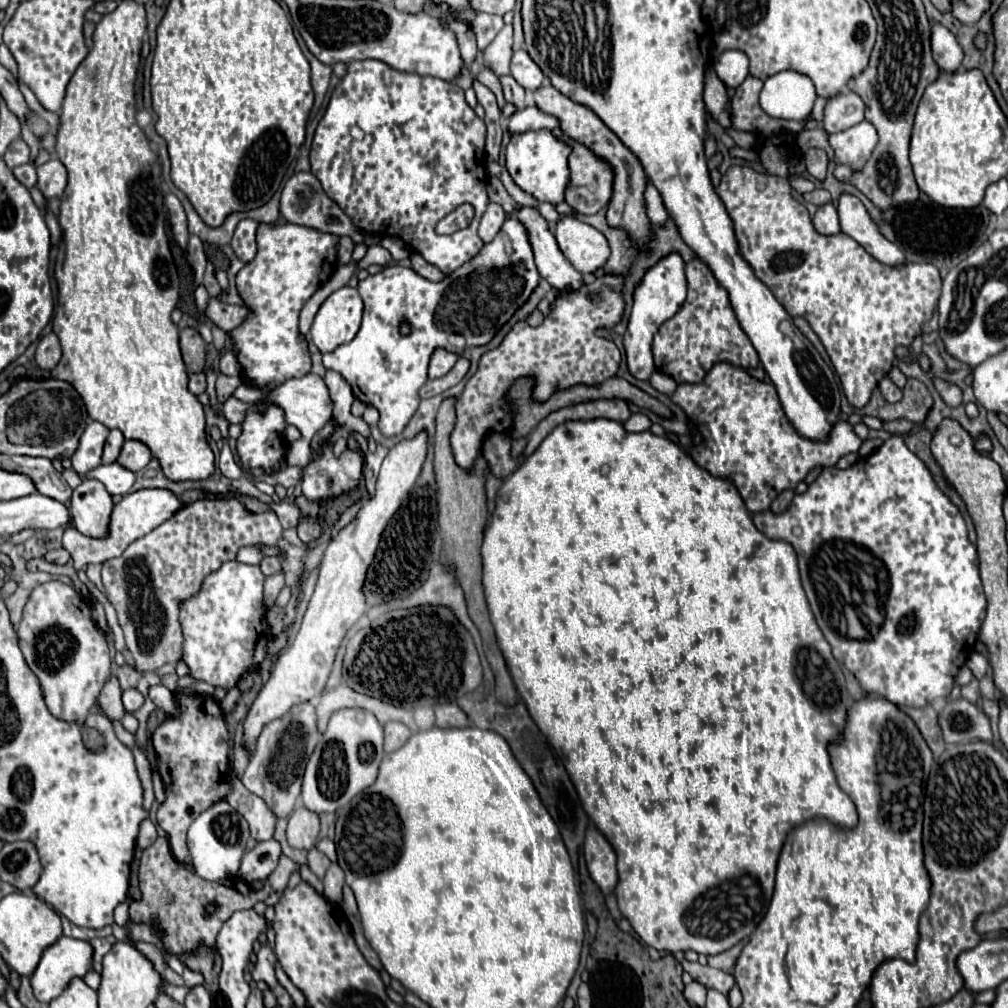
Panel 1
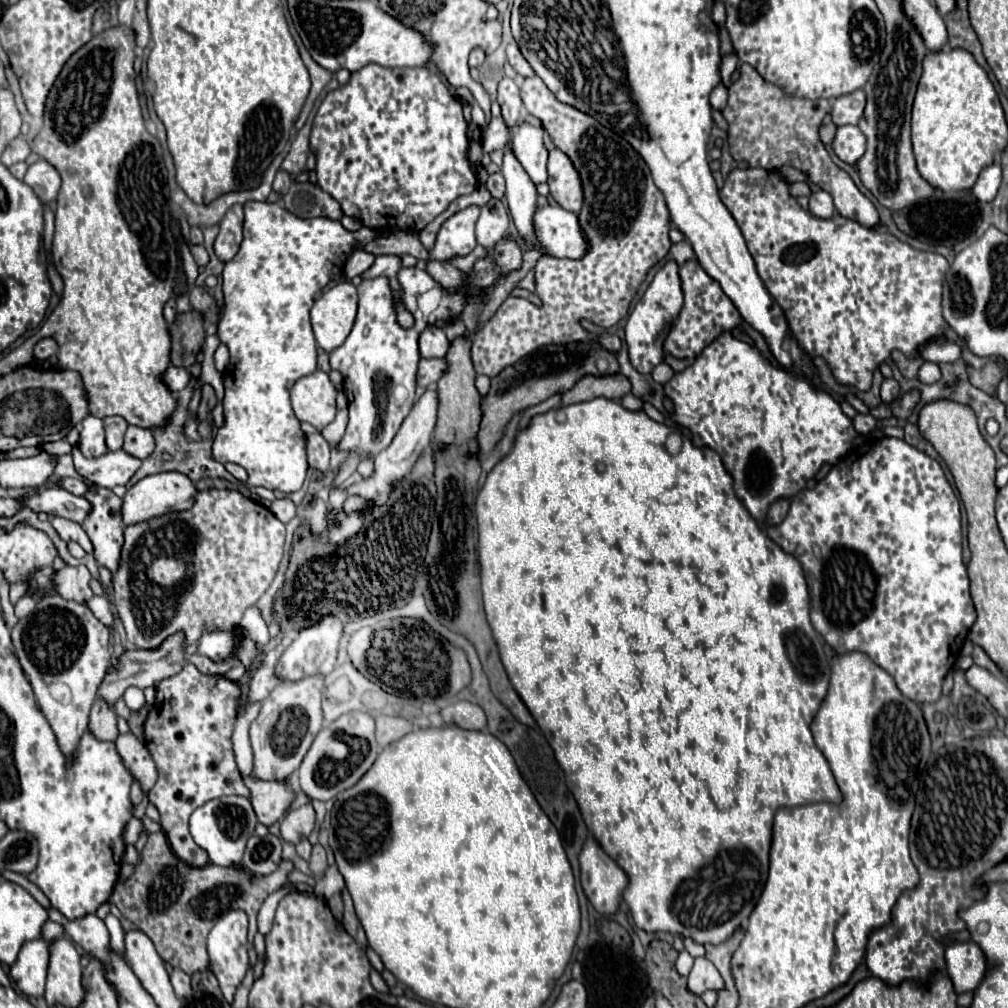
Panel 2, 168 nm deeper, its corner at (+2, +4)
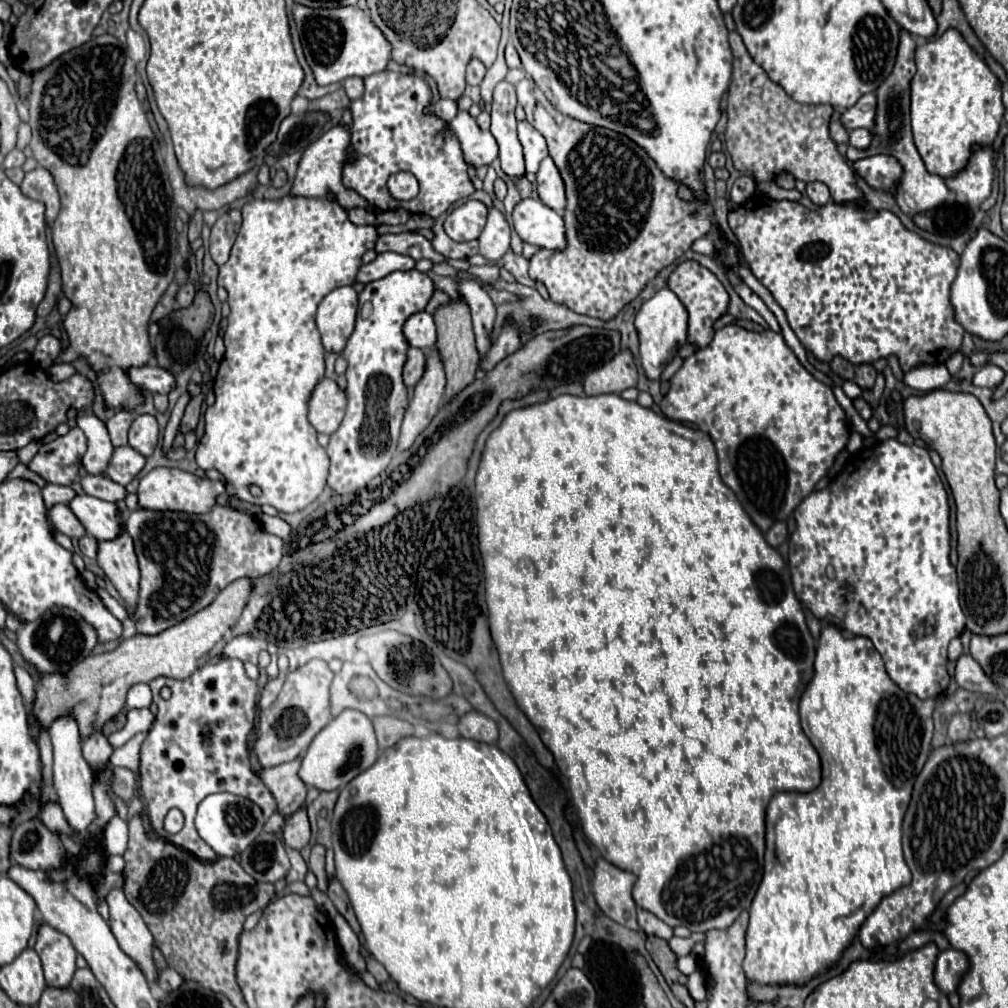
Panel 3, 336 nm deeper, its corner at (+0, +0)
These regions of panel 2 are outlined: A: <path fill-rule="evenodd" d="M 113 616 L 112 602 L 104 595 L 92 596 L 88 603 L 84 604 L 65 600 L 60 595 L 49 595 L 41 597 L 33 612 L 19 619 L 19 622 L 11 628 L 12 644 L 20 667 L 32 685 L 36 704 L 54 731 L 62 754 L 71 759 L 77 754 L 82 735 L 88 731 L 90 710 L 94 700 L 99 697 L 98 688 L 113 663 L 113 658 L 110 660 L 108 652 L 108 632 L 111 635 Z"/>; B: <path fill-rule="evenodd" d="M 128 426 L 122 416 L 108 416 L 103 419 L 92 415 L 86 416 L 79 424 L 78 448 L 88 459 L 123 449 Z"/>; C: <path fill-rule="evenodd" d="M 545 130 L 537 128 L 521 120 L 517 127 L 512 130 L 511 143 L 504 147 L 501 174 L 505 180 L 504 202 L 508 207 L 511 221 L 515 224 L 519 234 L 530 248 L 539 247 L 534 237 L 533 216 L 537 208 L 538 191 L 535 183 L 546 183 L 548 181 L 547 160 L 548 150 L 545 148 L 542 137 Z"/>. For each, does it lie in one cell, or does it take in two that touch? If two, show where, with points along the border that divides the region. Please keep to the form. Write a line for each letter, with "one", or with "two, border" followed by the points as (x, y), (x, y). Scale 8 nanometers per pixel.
A: two, border (87, 603), (87, 607), (110, 629)
B: two, border (103, 419), (105, 446), (109, 450)
C: two, border (510, 144), (513, 154), (534, 183)

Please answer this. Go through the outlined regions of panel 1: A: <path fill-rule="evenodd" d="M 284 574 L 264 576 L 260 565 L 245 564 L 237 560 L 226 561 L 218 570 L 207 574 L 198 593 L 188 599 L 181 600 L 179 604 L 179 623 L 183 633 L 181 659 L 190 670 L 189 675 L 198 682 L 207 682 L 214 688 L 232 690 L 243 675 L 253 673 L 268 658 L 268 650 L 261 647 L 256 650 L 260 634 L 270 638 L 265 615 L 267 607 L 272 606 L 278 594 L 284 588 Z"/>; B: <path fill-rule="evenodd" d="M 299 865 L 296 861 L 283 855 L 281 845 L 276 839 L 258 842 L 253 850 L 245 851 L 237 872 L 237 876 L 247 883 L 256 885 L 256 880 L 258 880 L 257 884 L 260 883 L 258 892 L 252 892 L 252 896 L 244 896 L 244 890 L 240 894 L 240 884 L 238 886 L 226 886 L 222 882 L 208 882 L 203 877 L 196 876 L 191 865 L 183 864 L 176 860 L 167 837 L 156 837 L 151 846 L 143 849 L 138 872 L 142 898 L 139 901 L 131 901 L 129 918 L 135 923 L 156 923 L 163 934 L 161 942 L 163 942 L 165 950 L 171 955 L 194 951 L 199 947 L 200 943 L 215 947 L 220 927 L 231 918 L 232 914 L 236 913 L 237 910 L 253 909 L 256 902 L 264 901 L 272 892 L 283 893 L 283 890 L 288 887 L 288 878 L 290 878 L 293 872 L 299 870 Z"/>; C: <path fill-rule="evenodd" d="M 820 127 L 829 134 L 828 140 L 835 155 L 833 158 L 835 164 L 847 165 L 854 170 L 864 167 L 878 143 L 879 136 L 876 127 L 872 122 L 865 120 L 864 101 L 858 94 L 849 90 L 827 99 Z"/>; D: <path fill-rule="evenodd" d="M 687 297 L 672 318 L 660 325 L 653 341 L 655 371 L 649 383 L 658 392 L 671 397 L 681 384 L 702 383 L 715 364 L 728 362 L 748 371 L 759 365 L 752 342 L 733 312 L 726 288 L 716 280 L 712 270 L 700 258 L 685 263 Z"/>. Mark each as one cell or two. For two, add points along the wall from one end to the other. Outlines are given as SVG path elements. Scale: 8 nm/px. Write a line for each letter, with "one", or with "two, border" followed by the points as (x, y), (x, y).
A: two, border (266, 576), (263, 588), (263, 603), (266, 607)
B: two, border (282, 855), (277, 859), (277, 863), (271, 873), (259, 882)
C: two, border (864, 120), (846, 128), (829, 135)
D: two, border (655, 371), (666, 373), (678, 385)

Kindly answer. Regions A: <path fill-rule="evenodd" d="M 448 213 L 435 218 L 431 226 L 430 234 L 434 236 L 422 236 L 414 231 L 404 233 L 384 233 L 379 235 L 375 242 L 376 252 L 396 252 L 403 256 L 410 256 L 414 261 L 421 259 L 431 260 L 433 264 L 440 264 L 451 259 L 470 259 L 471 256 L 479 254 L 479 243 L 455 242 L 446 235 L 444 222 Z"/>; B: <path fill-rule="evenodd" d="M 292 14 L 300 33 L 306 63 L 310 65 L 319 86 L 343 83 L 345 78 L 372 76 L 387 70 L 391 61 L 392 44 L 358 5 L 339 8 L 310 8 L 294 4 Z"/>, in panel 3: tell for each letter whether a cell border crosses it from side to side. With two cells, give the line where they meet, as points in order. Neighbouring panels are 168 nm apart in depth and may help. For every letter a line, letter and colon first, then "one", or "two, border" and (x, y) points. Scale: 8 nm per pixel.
A: two, border (430, 237), (431, 245), (445, 260)
B: one

